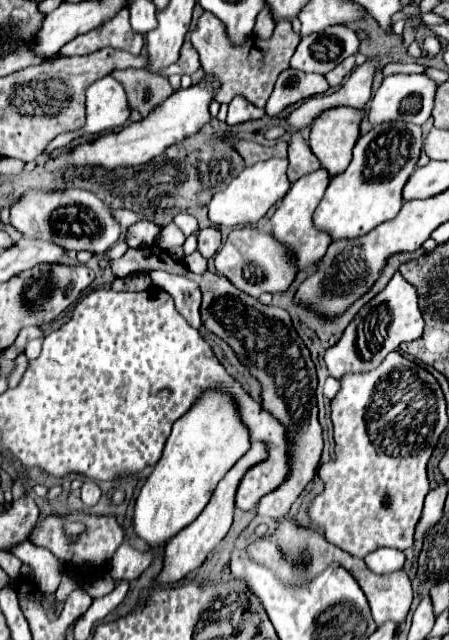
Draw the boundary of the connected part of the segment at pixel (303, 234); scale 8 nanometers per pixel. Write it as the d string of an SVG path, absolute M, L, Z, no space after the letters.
M319 168L319 170L315 170L315 172L311 172L311 174L303 176L303 178L299 178L291 186L291 190L287 192L287 196L279 202L275 214L269 218L273 238L281 246L285 246L287 250L293 252L293 264L297 266L297 270L319 264L321 262L321 256L325 256L327 246L331 244L331 238L325 232L319 232L313 226L313 212L315 212L317 204L321 202L329 180L331 180L331 176L323 168Z

